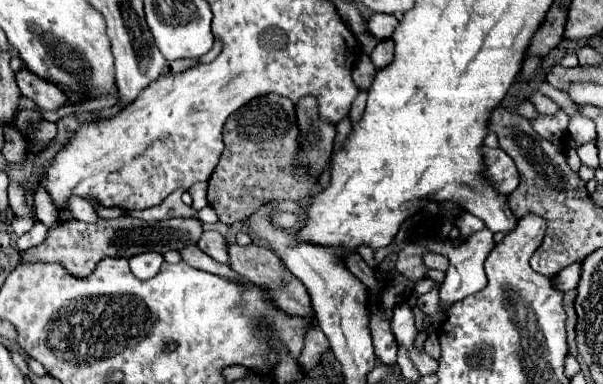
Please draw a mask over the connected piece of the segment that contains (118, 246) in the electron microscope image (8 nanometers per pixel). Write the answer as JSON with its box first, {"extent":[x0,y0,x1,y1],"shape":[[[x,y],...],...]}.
{"extent":[21,216,203,278],"shape":[[[133,216],[117,218],[117,220],[99,220],[97,224],[83,224],[79,220],[73,222],[59,222],[55,228],[49,230],[47,240],[21,254],[23,262],[59,262],[71,274],[83,278],[91,274],[99,260],[107,256],[115,258],[131,258],[141,252],[169,252],[169,250],[183,250],[185,246],[197,244],[203,234],[203,224],[197,218],[169,218],[161,222],[145,222]]]}

